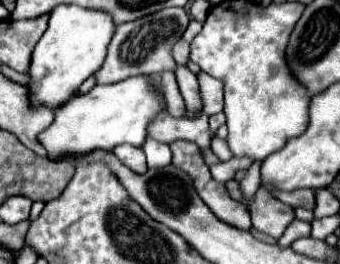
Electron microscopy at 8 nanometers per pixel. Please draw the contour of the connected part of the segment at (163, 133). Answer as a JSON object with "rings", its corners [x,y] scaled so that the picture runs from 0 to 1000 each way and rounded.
{"rings":[[[494,417],[459,439],[435,477],[435,523],[500,545],[512,530],[559,530],[588,561],[618,561],[615,439],[582,432],[582,447],[512,447]]]}

